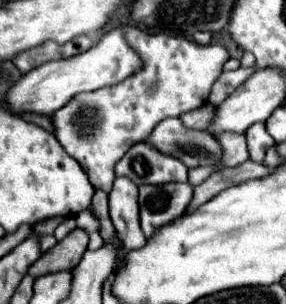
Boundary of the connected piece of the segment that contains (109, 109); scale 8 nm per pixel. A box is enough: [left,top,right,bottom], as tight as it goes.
[52,25,230,193]

